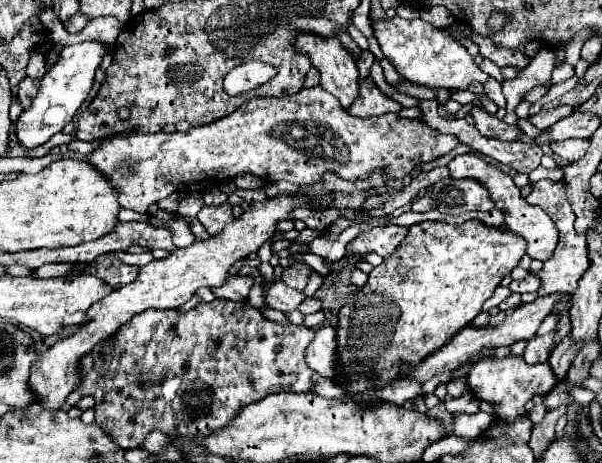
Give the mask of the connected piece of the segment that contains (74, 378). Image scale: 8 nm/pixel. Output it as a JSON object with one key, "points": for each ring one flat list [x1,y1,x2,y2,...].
{"points":[[283,193,277,199,267,199,249,207,241,219,235,219,215,237,205,241,195,241,185,249,177,249,169,253,165,259,151,261,149,265,141,267,139,277,133,283,127,283,121,289,105,295,97,303,89,307,89,323,85,323,77,333,67,339,55,343,47,353,39,355,39,359,31,367,31,381,37,395,41,395,41,403,49,409,59,409,65,403,65,397,77,387,79,381,79,359,93,351,97,343,107,341,123,323,127,323,133,315,151,309,151,307,179,307,187,303,199,287,221,287,227,279,227,273,235,261,247,257,249,253,257,251,273,233,275,223,283,219,291,219,289,213,295,207,305,205,301,199,293,199,293,195]]}

